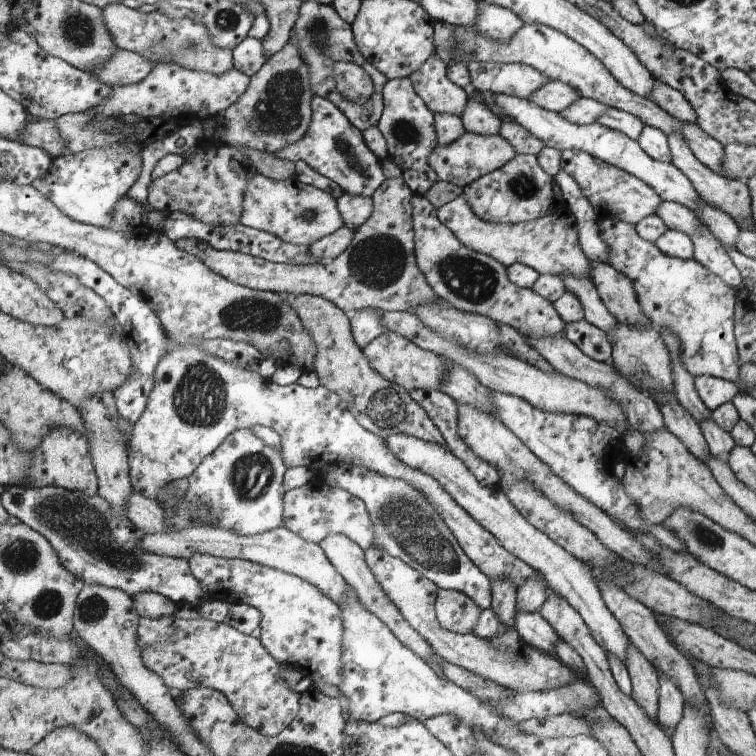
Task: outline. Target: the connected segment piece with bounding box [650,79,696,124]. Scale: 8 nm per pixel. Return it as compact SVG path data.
M655 79L655 86L652 88L650 99L659 103L674 118L678 118L682 122L690 122L690 124L696 123L696 112L690 106L682 91L676 90L672 86L668 86L668 84Z

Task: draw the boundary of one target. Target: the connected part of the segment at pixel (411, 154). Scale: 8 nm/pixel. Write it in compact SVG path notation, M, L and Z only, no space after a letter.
M409 77L387 80L383 89L383 114L377 127L387 142L389 158L402 171L404 182L415 194L423 195L439 181L428 157L437 145L434 113L414 90Z

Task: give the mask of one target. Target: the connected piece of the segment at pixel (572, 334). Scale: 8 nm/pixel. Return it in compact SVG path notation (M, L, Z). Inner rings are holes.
M586 322L566 323L566 338L573 342L586 356L612 364L614 347L604 330Z

